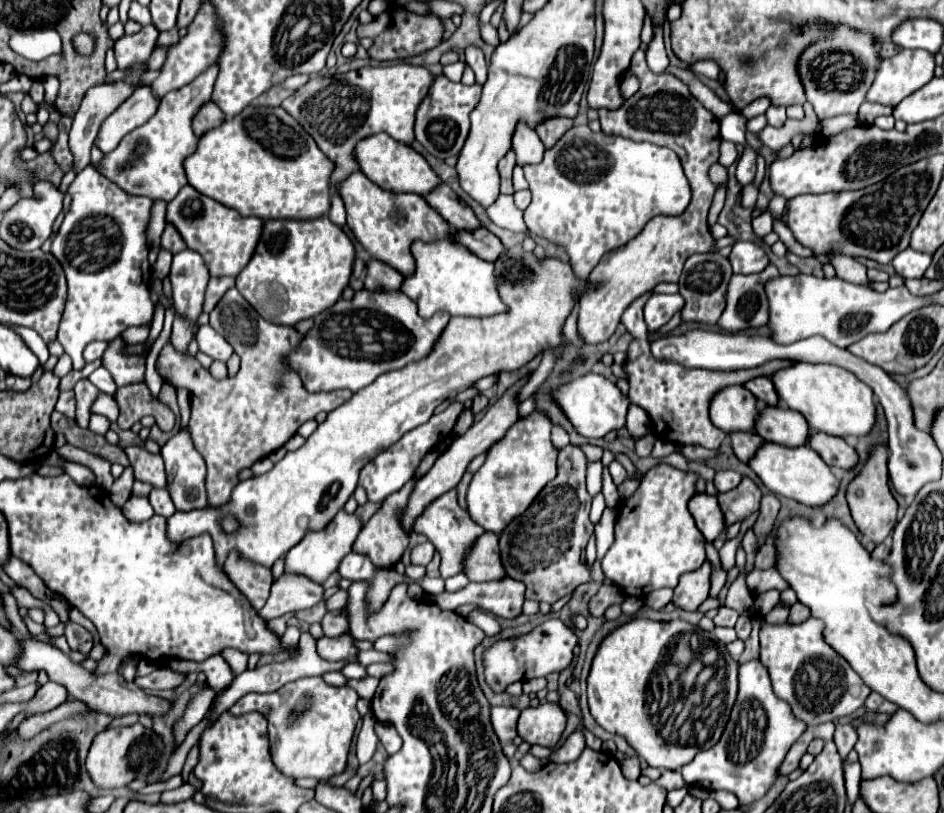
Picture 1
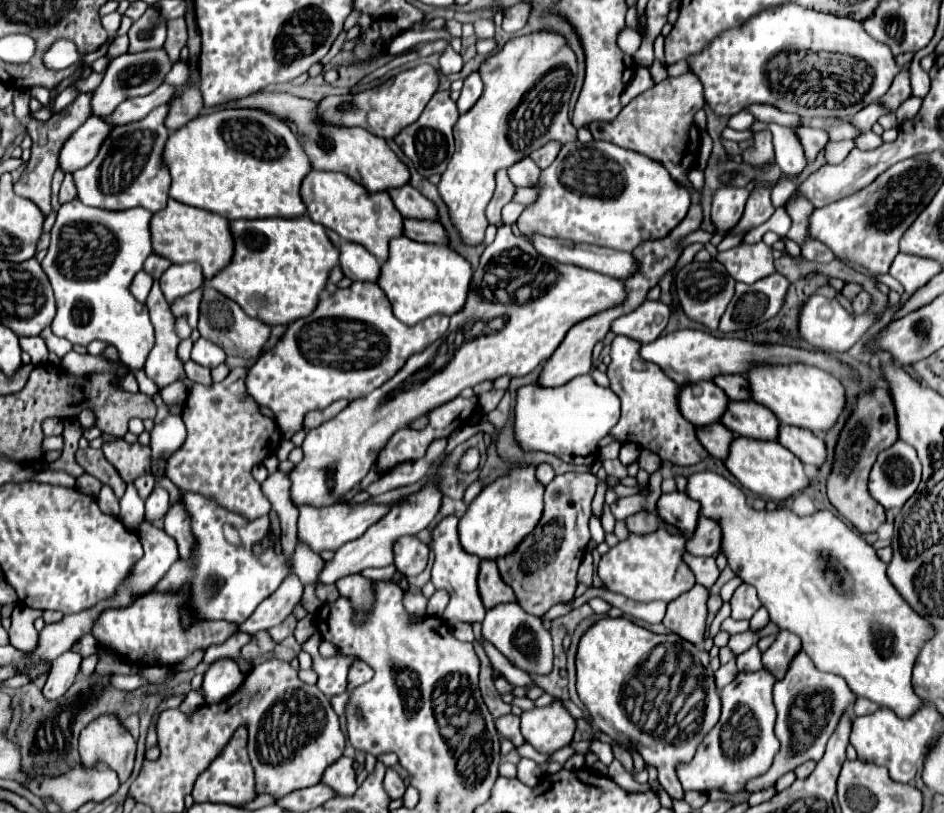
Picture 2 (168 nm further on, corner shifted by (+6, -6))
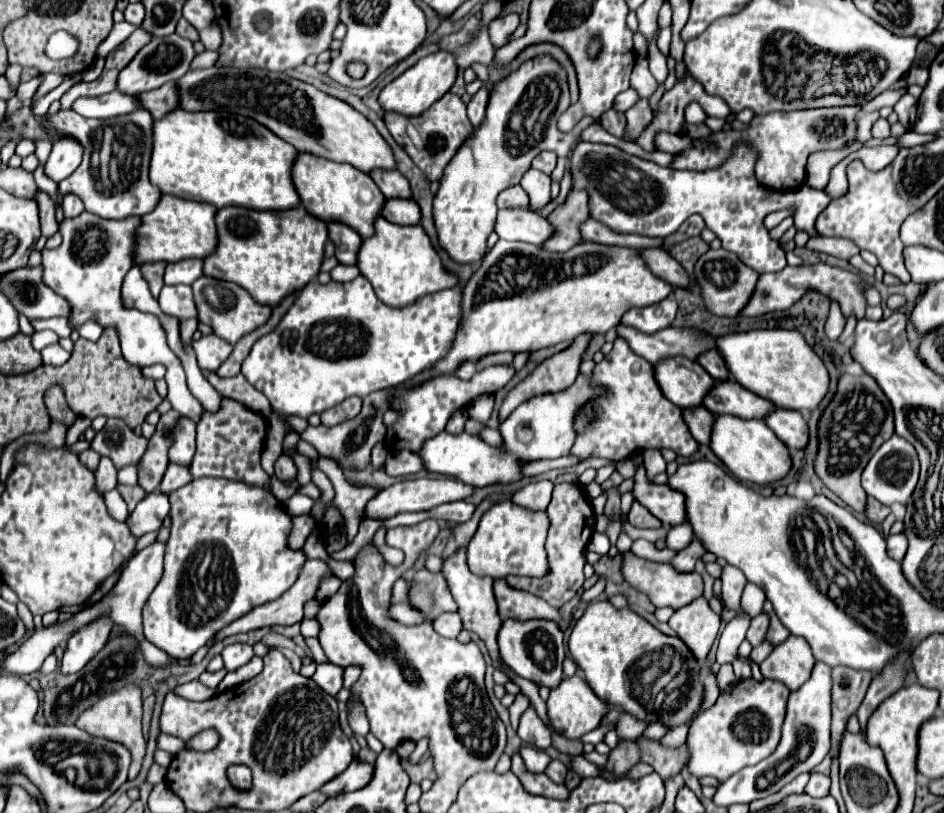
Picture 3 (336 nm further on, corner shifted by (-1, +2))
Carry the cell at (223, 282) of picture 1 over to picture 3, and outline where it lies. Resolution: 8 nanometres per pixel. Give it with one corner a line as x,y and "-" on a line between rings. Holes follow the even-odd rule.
164,286
158,296
160,308
164,314
176,316
178,320
196,318
196,304
192,298
190,286

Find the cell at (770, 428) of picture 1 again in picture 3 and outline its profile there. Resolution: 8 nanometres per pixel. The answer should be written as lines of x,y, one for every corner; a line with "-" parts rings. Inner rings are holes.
734,380
716,382
706,396
704,406
712,414
730,414
742,420
764,420
776,408
772,402
766,402
750,390
744,390
744,386

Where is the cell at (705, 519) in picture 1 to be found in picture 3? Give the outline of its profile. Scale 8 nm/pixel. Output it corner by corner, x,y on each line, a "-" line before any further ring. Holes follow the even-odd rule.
642,453
632,457
636,463
636,484
634,484
634,498
646,506
664,526
678,526
686,522
684,518
684,494
672,490
670,486
658,486
646,480
646,470

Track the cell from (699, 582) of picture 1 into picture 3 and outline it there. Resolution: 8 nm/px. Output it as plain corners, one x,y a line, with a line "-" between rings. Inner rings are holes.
704,596
676,610
670,618
670,628
688,644
698,660
704,660
718,636
720,616
710,608

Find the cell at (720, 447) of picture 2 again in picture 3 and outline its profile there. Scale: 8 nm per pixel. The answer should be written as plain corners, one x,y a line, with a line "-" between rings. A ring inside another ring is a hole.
698,406
698,408
692,408
692,410
684,410
684,420
686,420
692,436
700,444
710,444
714,418
716,416
710,410
704,410
704,406

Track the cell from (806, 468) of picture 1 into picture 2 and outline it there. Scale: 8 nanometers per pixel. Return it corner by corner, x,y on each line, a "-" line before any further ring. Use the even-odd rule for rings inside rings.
733,438
731,446
729,446
729,456
725,458
725,466
727,470
741,482
743,488
767,498
767,500
775,500
775,502
783,502
789,496
801,492
809,480
803,472
803,464
801,460
791,454
789,450
785,450
779,442
757,442
753,438

